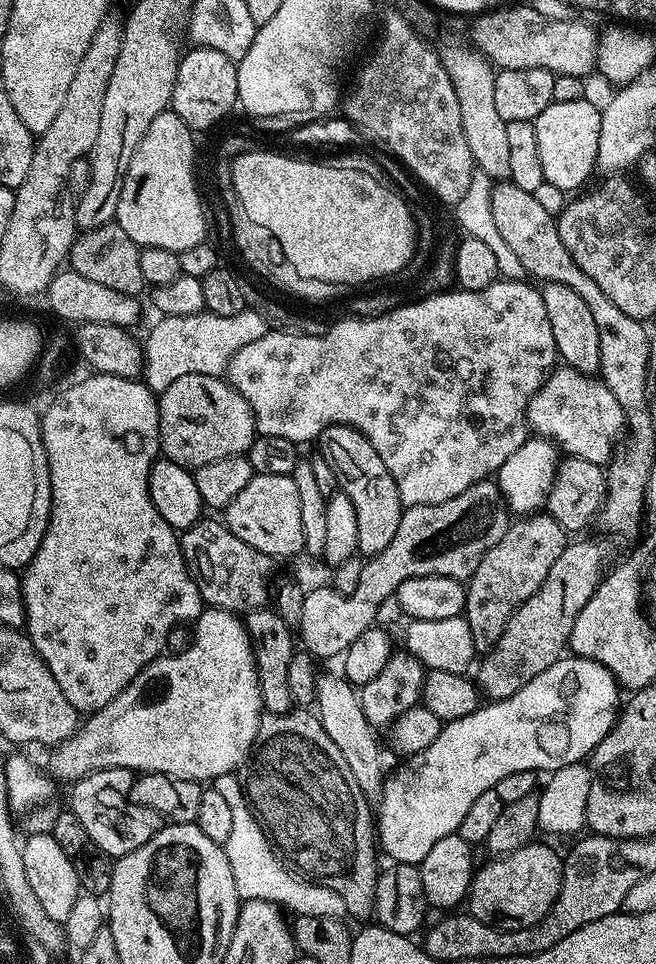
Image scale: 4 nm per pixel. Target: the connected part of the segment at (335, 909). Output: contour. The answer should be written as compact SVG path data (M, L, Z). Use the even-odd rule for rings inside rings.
M239 775L220 776L214 780L214 787L230 805L230 838L226 838L222 847L230 862L230 874L234 874L234 886L241 901L265 900L271 904L279 904L281 909L289 913L292 911L296 916L310 918L339 920L348 916L346 902L342 902L341 896L334 894L334 890L317 884L311 879L301 878L295 871L292 873L284 869L285 861L278 855L264 825L260 823L259 816L252 811Z

